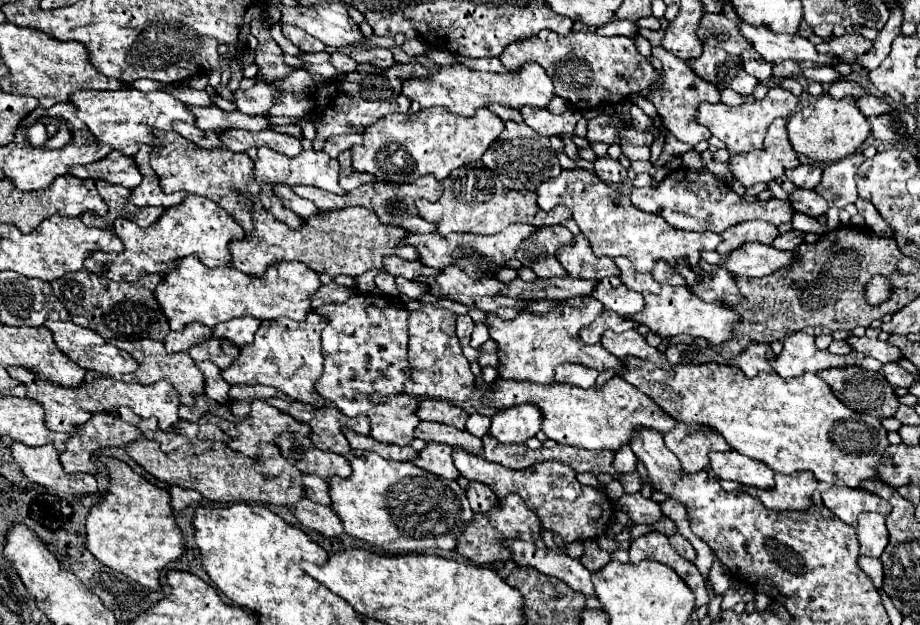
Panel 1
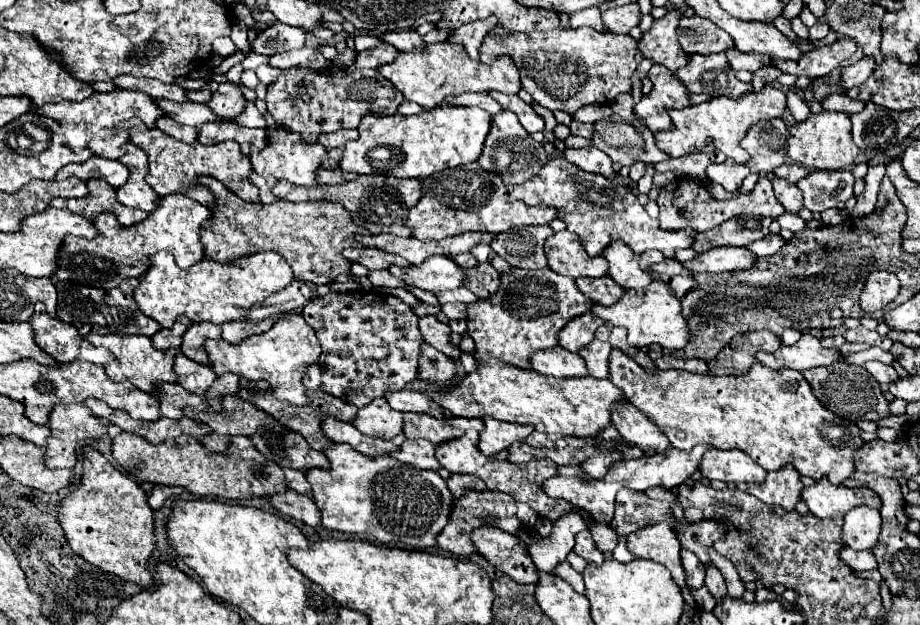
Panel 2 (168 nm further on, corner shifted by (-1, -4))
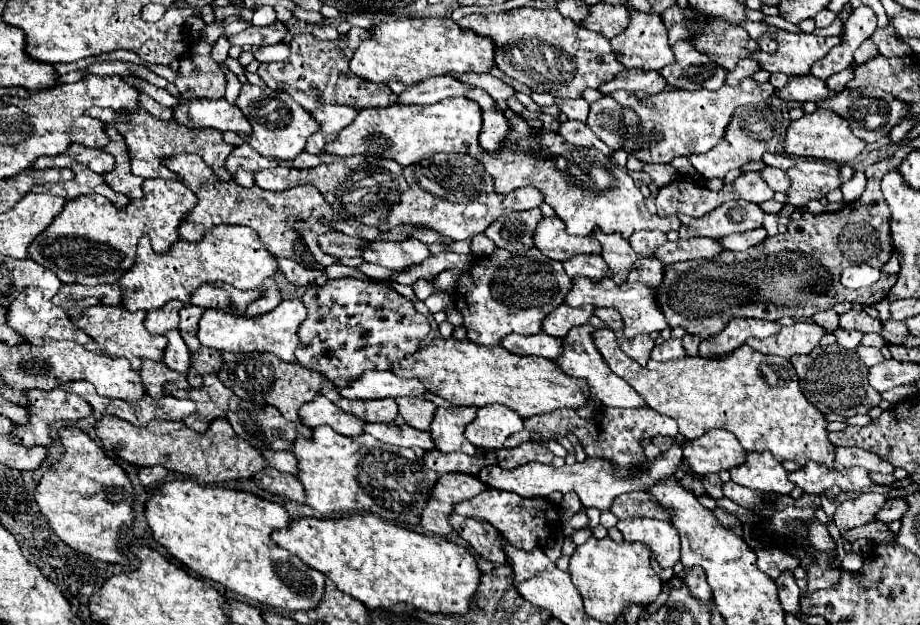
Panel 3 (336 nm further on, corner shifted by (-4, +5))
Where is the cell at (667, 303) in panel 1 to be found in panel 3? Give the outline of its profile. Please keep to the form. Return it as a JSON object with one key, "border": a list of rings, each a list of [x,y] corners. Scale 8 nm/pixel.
{"border":[[[610,277],[600,279],[600,283],[592,283],[588,279],[572,279],[572,291],[568,291],[568,297],[564,297],[566,305],[572,307],[580,307],[580,305],[594,305],[594,307],[614,307],[624,321],[624,329],[626,329],[626,337],[634,337],[636,333],[654,333],[654,331],[662,331],[668,327],[664,315],[660,313],[660,307],[656,303],[656,295],[654,289],[642,285],[642,283],[620,283],[616,285]]]}

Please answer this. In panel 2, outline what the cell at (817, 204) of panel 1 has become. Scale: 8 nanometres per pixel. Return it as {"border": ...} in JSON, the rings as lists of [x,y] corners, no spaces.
{"border":[[[775,178],[773,180],[773,192],[777,196],[777,200],[785,206],[787,212],[793,212],[797,214],[799,210],[803,210],[803,204],[801,204],[801,190],[787,182],[787,180],[781,180],[781,178]]]}

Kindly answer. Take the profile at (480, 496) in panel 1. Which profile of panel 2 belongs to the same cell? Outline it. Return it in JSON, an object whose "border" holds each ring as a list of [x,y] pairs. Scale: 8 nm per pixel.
{"border":[[[453,474],[449,480],[447,480],[447,484],[449,484],[449,490],[453,492],[453,496],[455,498],[459,498],[459,496],[463,496],[465,492],[469,492],[469,490],[485,490],[485,482],[481,482],[481,480],[477,480],[477,476],[465,476],[465,474]]]}

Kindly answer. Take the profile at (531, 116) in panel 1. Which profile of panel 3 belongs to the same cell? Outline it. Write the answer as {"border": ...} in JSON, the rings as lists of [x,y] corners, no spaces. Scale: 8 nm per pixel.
{"border":[[[484,73],[484,75],[452,75],[452,77],[458,77],[462,83],[468,83],[468,85],[484,89],[496,101],[506,101],[508,97],[512,97],[516,93],[512,87],[508,87],[500,79],[492,77],[490,73]]]}

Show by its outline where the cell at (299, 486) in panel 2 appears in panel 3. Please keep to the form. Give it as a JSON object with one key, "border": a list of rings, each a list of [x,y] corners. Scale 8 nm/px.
{"border":[[[262,451],[264,459],[268,465],[272,465],[274,469],[278,471],[284,471],[284,473],[292,473],[296,475],[298,473],[298,467],[296,467],[296,457],[292,455],[292,451]]]}

